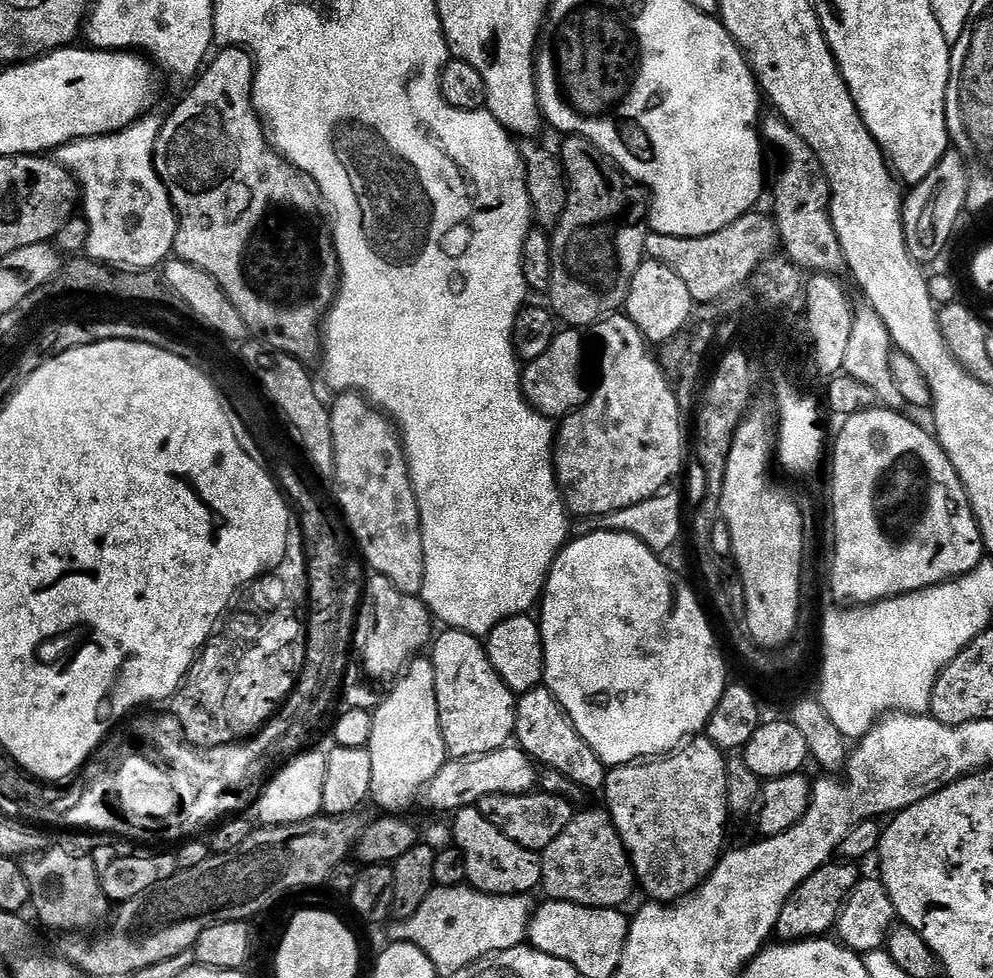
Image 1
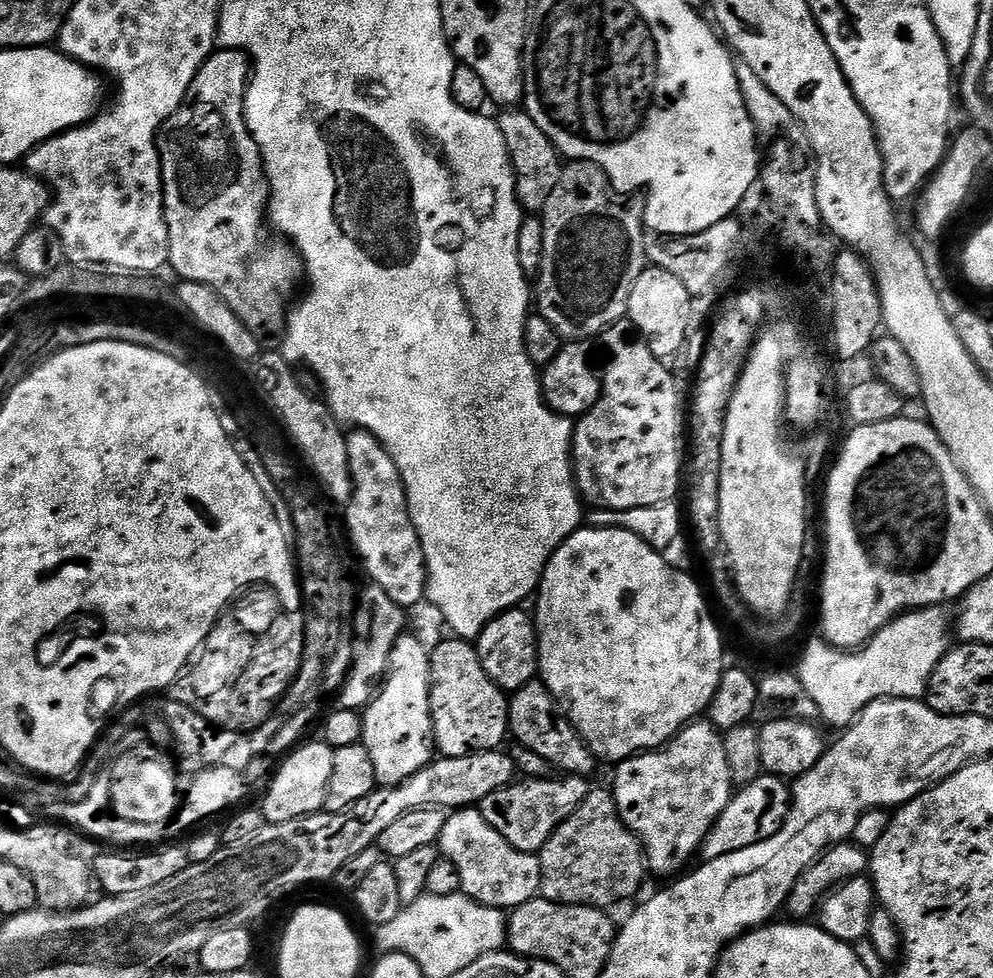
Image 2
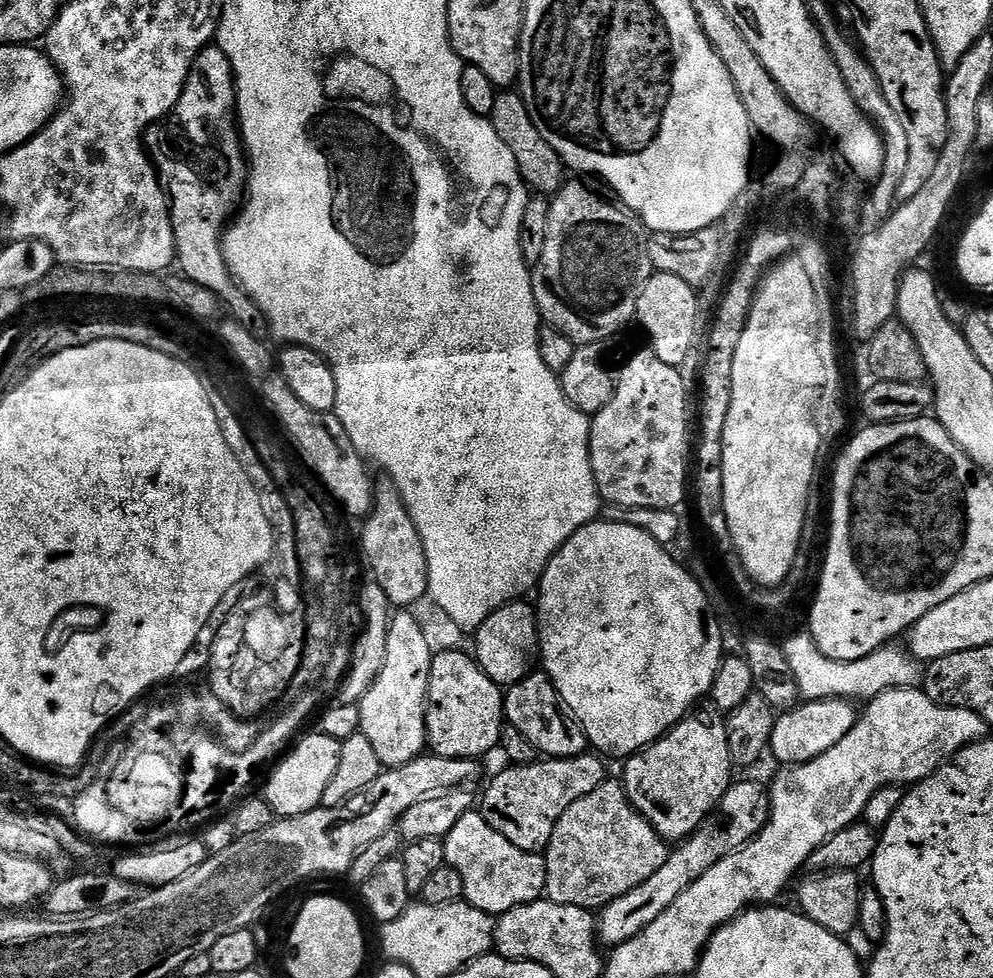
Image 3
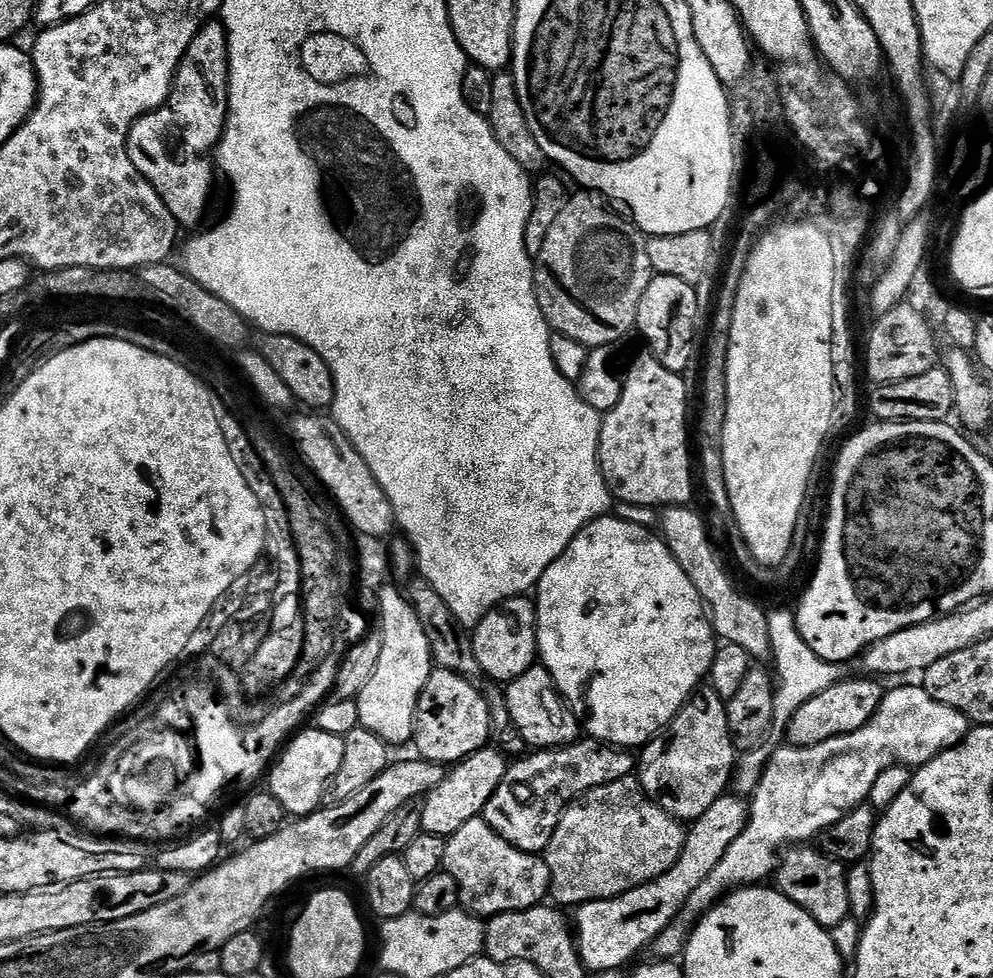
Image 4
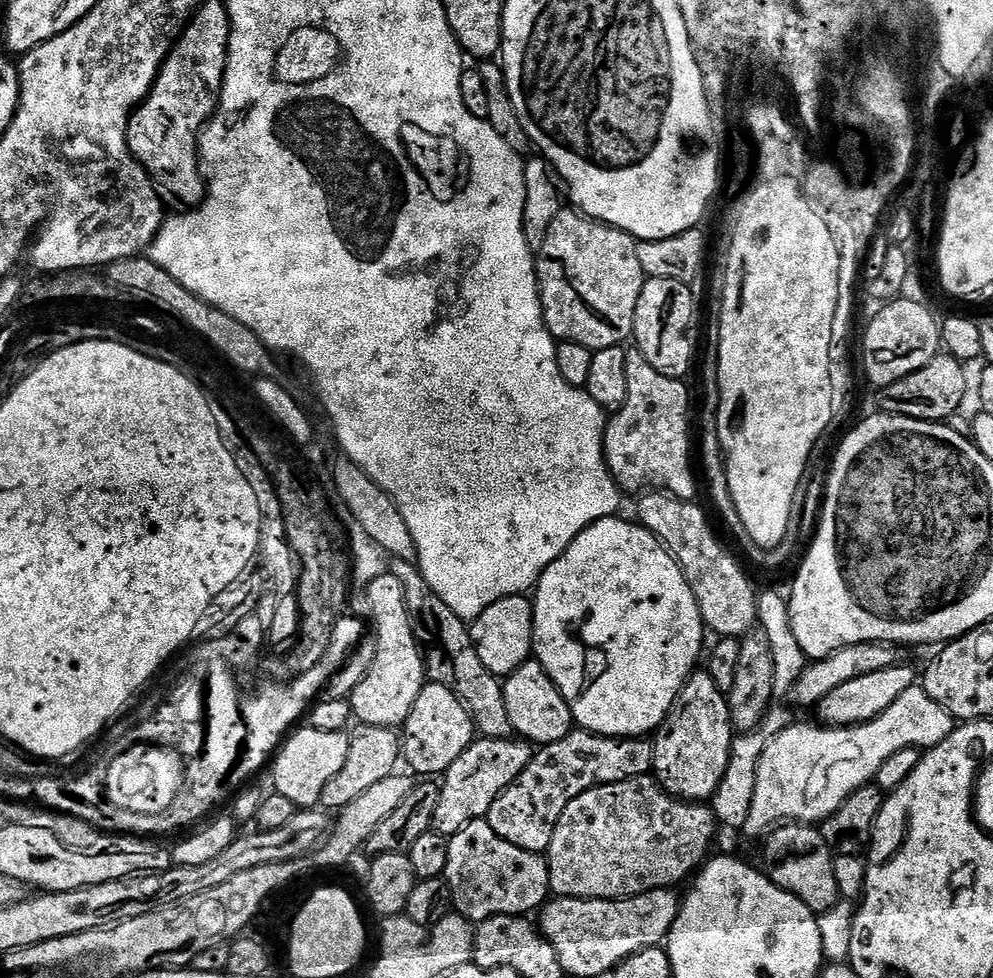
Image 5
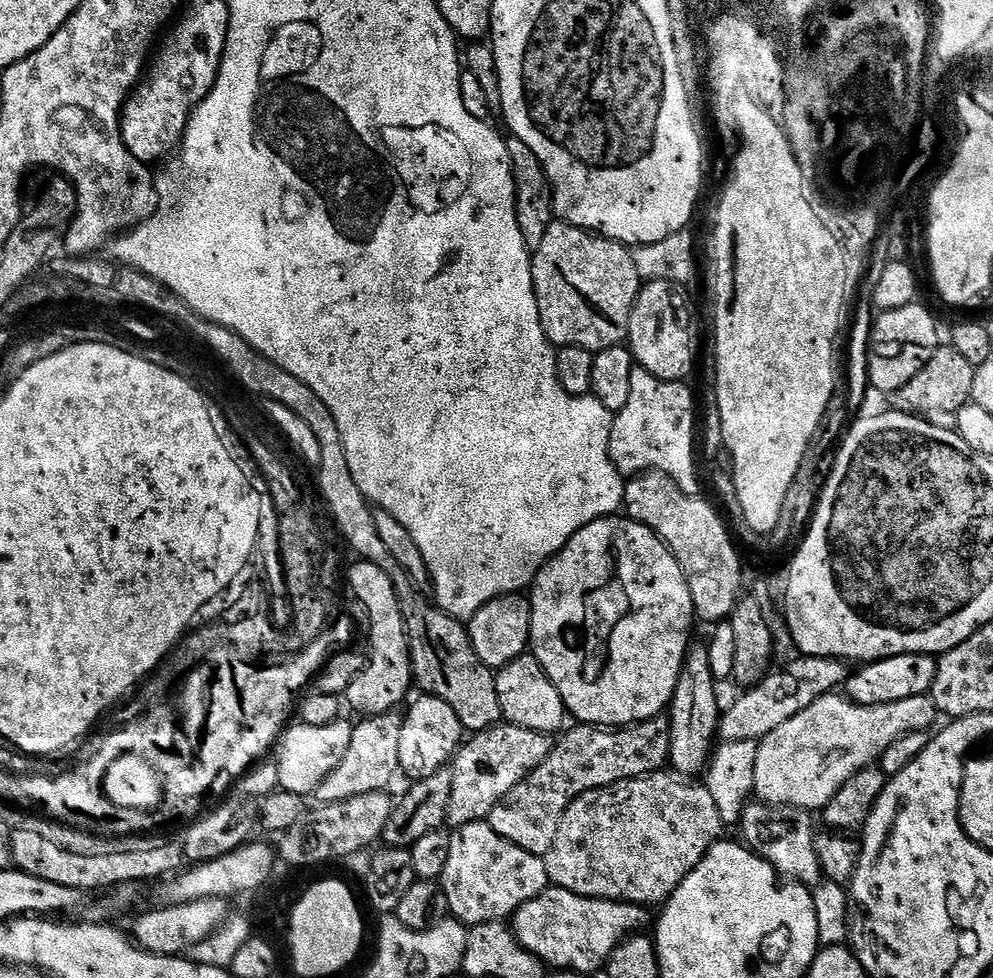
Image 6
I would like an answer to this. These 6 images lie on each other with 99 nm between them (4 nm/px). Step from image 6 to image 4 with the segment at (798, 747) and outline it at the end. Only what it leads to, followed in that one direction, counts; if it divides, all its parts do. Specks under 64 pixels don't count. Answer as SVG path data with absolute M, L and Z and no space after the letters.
M916 686L885 691L884 700L869 724L850 734L818 742L818 746L777 747L750 797L748 825L730 842L730 850L726 850L722 862L710 870L710 878L690 894L676 921L658 934L655 955L679 957L688 942L688 933L717 900L738 888L763 885L767 881L764 879L775 873L785 849L815 841L838 818L865 803L870 786L874 786L882 770L899 764L915 770L938 753L963 742L969 731L968 717L930 698L923 686Z

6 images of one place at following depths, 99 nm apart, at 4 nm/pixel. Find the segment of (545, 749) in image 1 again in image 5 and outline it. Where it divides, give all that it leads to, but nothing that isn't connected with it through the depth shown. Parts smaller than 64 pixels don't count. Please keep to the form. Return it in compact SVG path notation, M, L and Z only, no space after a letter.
M529 658L525 664L518 666L518 670L514 670L514 674L506 677L503 685L506 714L510 714L512 730L517 737L527 740L533 746L543 746L566 738L574 730L570 706L539 660Z

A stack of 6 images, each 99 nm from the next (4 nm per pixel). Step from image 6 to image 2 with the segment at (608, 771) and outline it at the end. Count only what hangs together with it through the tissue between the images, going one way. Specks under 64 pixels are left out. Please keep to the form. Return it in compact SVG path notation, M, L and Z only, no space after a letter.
M560 774L555 778L517 778L511 784L486 794L479 802L480 813L510 846L523 852L539 853L546 846L548 839L582 806L590 791L589 781L583 776Z

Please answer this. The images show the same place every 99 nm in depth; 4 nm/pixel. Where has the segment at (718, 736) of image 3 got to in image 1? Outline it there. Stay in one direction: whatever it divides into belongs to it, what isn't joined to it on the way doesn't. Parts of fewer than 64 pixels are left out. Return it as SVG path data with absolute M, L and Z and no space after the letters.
M701 734L676 749L675 752L653 758L647 762L637 762L635 764L621 764L613 767L608 773L606 782L602 789L602 797L608 805L606 811L611 816L614 826L618 830L618 834L624 843L624 849L627 850L629 858L632 859L632 871L636 873L636 883L648 895L647 899L652 902L675 902L688 896L696 891L701 884L707 880L709 874L716 869L716 865L720 862L720 857L725 851L724 831L728 828L728 816L730 817L730 809L728 806L728 787L726 786L726 774L728 773L728 762L725 753L720 751L718 746L714 746L714 742L708 740L707 735Z

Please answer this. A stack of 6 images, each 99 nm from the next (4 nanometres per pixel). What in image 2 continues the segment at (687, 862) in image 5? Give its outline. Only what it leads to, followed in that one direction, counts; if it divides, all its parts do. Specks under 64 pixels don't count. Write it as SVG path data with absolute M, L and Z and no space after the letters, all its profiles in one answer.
M593 787L587 798L554 830L554 834L546 842L546 846L538 853L542 866L542 882L540 891L543 899L553 900L555 904L581 904L587 908L612 910L615 904L628 900L644 884L646 876L646 855L640 839L624 824L618 812L616 800L607 787Z

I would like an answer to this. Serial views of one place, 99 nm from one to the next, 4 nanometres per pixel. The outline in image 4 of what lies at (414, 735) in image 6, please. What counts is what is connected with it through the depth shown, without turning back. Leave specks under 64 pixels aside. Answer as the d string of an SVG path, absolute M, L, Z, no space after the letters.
M436 668L432 671L422 694L418 698L418 706L416 707L414 745L416 744L417 750L420 751L417 752L419 759L445 766L455 766L468 756L473 756L475 752L489 747L491 740L488 739L492 735L494 736L494 729L492 727L492 715L488 709L488 698L483 691L480 693L472 684L475 683L469 677L459 676L458 673L445 668Z

